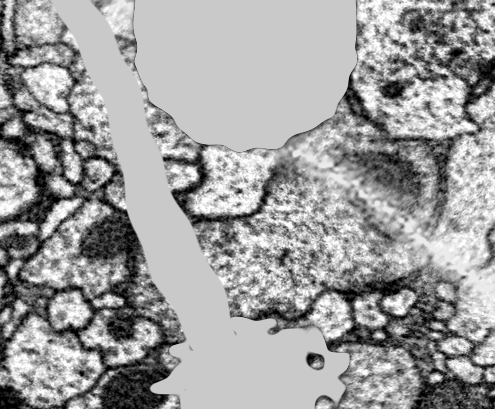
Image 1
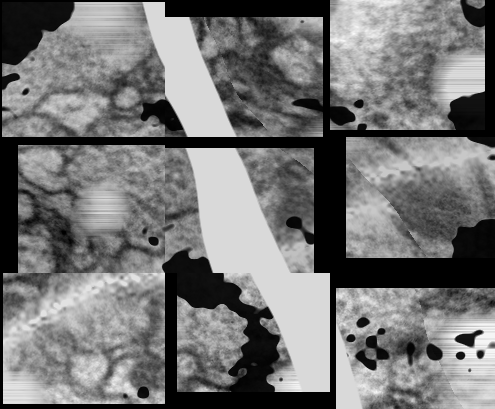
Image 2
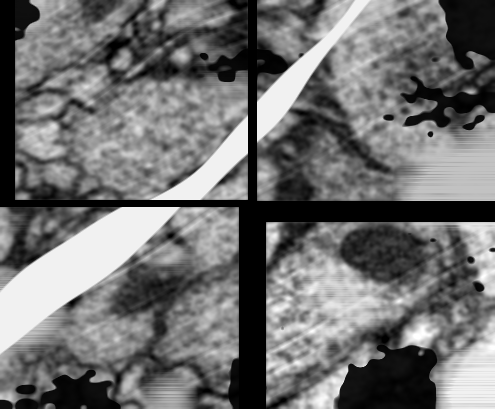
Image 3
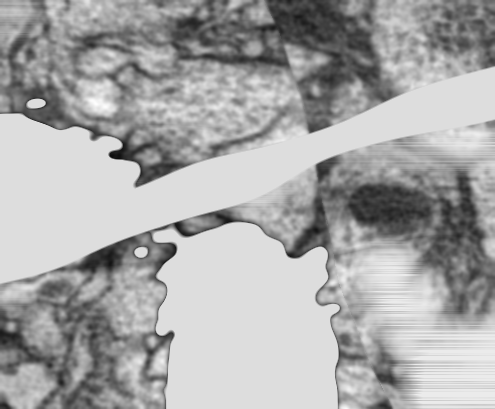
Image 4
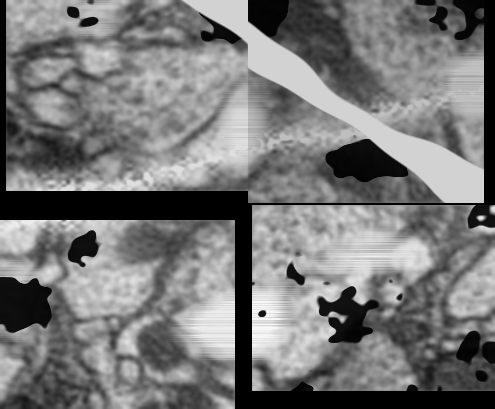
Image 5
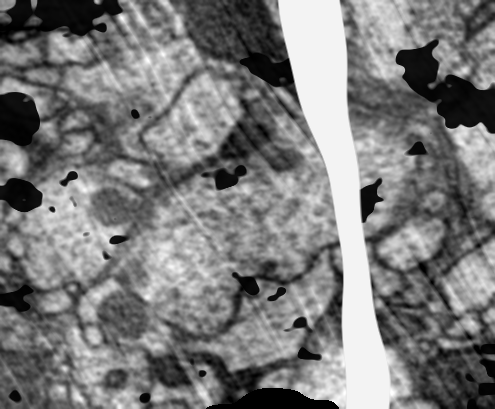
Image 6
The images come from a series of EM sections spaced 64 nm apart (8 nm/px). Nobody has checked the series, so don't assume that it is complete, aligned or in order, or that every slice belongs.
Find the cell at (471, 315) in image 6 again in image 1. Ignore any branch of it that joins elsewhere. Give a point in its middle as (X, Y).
(454, 346)

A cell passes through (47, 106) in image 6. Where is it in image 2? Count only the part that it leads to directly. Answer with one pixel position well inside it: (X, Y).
(41, 166)

